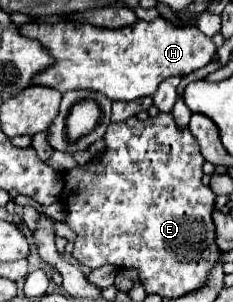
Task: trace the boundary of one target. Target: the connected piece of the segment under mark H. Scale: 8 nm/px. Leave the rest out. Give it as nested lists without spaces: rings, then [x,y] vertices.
[[[164,18],[154,22],[138,20],[126,28],[98,28],[88,22],[26,22],[18,26],[20,34],[34,38],[50,52],[54,64],[38,72],[32,84],[60,90],[94,90],[110,100],[136,100],[152,96],[158,84],[168,76],[190,74],[206,66],[216,54],[212,38],[196,26],[172,26]]]

